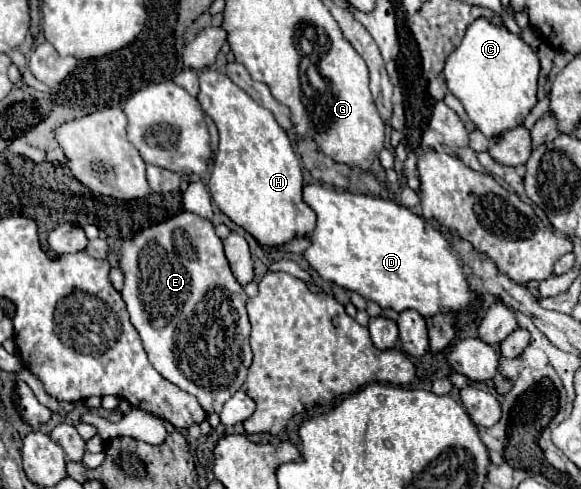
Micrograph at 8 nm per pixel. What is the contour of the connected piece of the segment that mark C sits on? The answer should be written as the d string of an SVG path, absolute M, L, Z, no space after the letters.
M482 17L468 27L460 47L448 57L444 77L448 89L462 101L474 125L488 139L496 139L500 131L522 125L526 115L534 109L538 71L538 55L520 35L512 35L504 25L496 27Z

